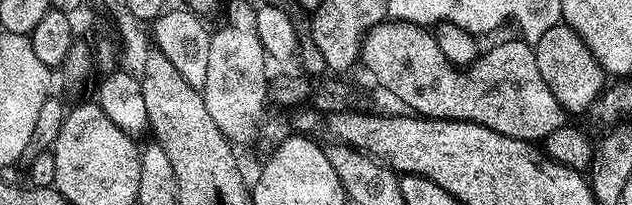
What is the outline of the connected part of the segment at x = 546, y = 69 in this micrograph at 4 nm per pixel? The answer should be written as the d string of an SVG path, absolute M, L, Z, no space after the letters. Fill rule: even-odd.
M559 24L548 28L548 32L544 32L544 36L533 43L533 47L540 76L544 76L544 84L552 88L552 96L556 96L567 115L582 114L593 102L595 105L599 101L604 90L602 65L596 60L596 56L592 56L588 44L580 40L580 36L571 26Z

